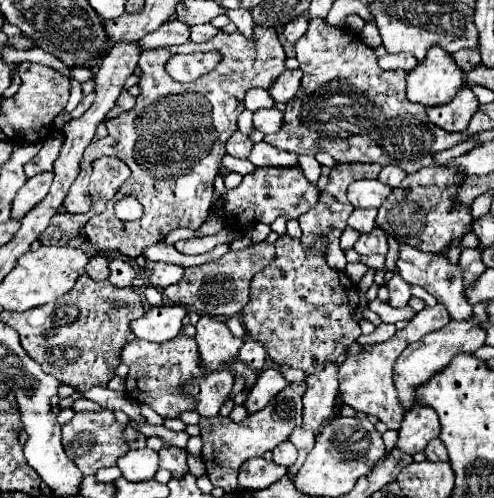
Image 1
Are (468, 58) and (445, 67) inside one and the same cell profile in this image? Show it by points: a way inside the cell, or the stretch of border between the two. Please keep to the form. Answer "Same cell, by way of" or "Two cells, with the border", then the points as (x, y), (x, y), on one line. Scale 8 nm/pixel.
Two cells, with the border (451, 54), (454, 63), (456, 63), (456, 65), (465, 74)

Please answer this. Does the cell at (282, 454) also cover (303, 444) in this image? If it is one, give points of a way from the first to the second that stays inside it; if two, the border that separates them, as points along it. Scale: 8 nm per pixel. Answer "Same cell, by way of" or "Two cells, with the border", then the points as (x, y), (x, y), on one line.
Two cells, with the border (287, 468), (294, 466), (296, 464), (296, 460), (298, 457), (298, 451), (296, 449), (296, 446), (289, 440)

